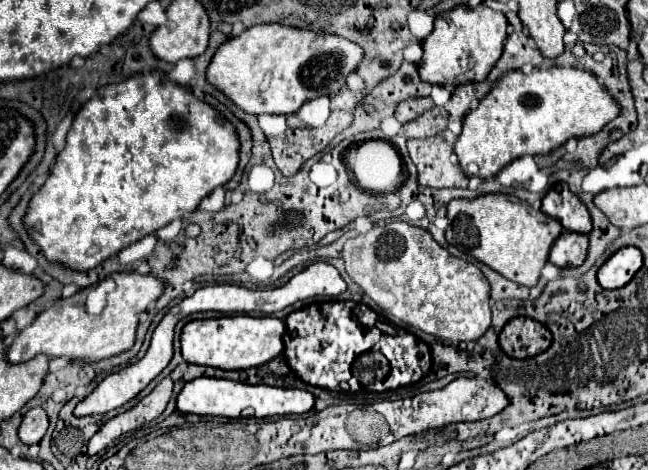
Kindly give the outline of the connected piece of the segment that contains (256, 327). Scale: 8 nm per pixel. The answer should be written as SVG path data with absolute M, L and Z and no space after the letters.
M221 316L211 320L191 320L181 330L181 354L189 364L213 366L221 370L247 370L273 360L283 350L285 324L277 318Z

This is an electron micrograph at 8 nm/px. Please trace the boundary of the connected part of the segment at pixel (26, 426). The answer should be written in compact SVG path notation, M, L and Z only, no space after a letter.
M33 408L23 416L23 422L19 426L19 440L27 446L39 444L41 438L45 436L45 430L49 426L47 414L41 412L41 408Z

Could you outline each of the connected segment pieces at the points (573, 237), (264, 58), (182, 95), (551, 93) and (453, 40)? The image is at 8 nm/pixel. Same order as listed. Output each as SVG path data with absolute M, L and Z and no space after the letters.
M563 230L559 240L551 246L549 262L559 268L581 266L587 256L587 246L589 246L589 238L585 234Z
M259 24L223 42L207 66L205 78L247 114L295 114L309 98L331 96L343 88L345 76L357 68L361 54L363 50L355 42L341 36Z
M151 72L151 74L143 74L143 76L133 76L125 82L119 84L109 84L105 88L99 88L97 94L93 98L89 98L79 112L73 118L73 124L67 132L67 140L65 140L65 148L57 154L55 164L51 166L51 174L47 178L47 182L39 188L39 192L29 200L25 218L23 218L23 226L27 228L29 236L33 238L33 242L41 248L41 252L45 254L45 258L49 262L57 262L65 268L83 272L83 270L91 270L97 264L101 264L103 260L107 260L109 256L115 256L117 252L121 252L123 248L127 248L129 244L141 240L147 234L157 232L159 228L163 228L165 224L173 222L173 220L181 220L185 216L189 216L189 212L197 210L197 204L211 194L217 186L223 186L231 180L231 176L235 174L239 162L239 140L235 134L235 128L229 126L227 122L219 122L215 110L197 100L185 86L179 86L175 82L169 84L161 84L159 82L159 74Z
M553 66L553 68L547 68L547 70L541 70L541 68L535 68L531 74L523 74L521 70L511 70L509 74L505 74L503 78L499 78L499 82L491 88L491 92L479 102L479 106L475 110L469 110L465 120L463 120L463 132L459 134L457 142L455 142L455 154L459 160L459 164L463 172L468 176L477 176L483 180L493 178L503 166L507 166L509 162L513 162L515 158L521 158L525 154L549 154L551 150L559 148L561 144L565 144L569 138L581 138L581 136L591 136L593 132L599 132L607 122L611 122L615 116L619 114L619 106L617 102L613 100L613 96L597 82L597 78L593 74L589 74L587 70L579 70L579 68L571 68L571 66Z
M485 4L477 8L455 6L449 12L441 12L435 16L433 32L421 42L423 58L417 64L421 80L427 84L461 84L461 82L483 82L489 70L495 66L503 52L507 18L503 12L495 12Z

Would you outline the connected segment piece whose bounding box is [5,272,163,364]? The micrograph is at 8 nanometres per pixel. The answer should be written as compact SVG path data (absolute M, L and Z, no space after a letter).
M119 272L111 274L111 278L117 282L117 288L107 296L107 304L99 316L93 316L85 310L85 298L87 298L85 288L73 294L71 298L61 298L53 306L37 314L33 324L25 326L15 336L15 340L5 352L7 362L21 364L35 358L37 354L45 354L49 358L65 356L73 362L93 364L133 348L139 314L145 312L147 306L161 296L163 282L151 274L137 274L137 272Z

